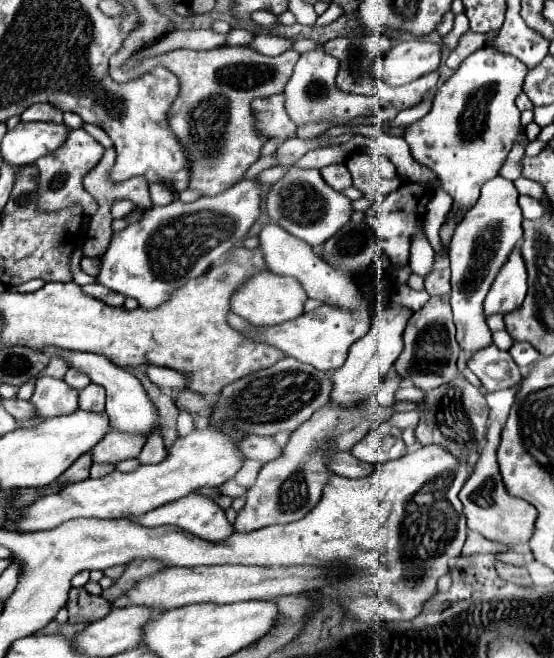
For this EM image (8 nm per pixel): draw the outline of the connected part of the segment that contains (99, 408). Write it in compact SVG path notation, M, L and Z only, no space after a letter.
M90 383L80 391L80 409L82 411L92 411L92 413L104 413L104 401L106 393L104 387Z

